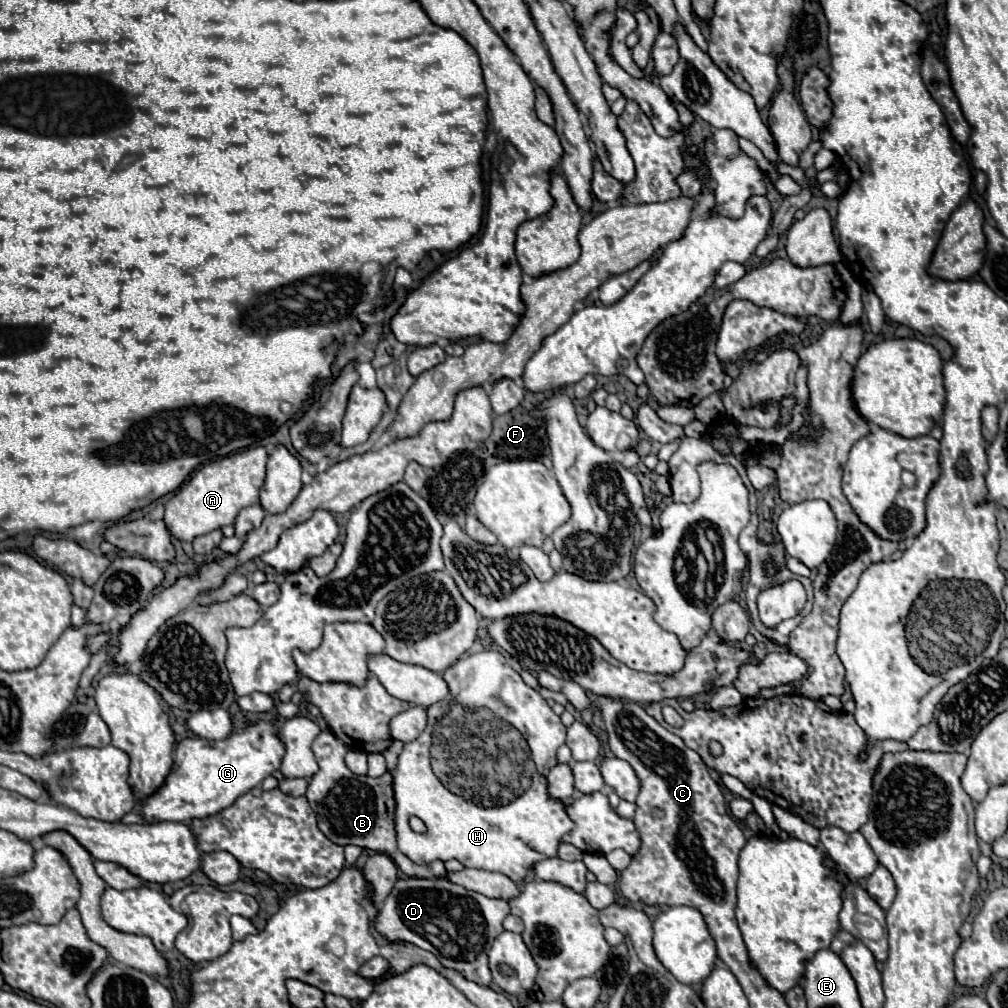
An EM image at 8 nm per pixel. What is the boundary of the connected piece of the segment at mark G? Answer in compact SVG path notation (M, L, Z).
M256 720L244 726L240 732L232 732L228 738L218 742L208 742L204 738L184 738L176 746L176 758L172 772L168 774L164 786L142 802L142 812L146 822L188 822L192 818L206 818L218 814L220 810L232 806L238 796L246 794L250 788L258 786L266 776L280 768L280 762L286 754L286 746L278 736L278 730L270 720Z

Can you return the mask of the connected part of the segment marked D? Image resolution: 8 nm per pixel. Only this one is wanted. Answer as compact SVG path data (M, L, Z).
M400 878L394 884L388 898L382 902L382 906L378 906L374 928L390 942L410 942L422 950L432 952L444 968L460 972L466 980L476 982L480 986L490 986L492 974L488 968L488 952L496 936L504 932L502 922L508 914L510 914L510 906L502 898L488 898L484 894L466 890L442 878Z

